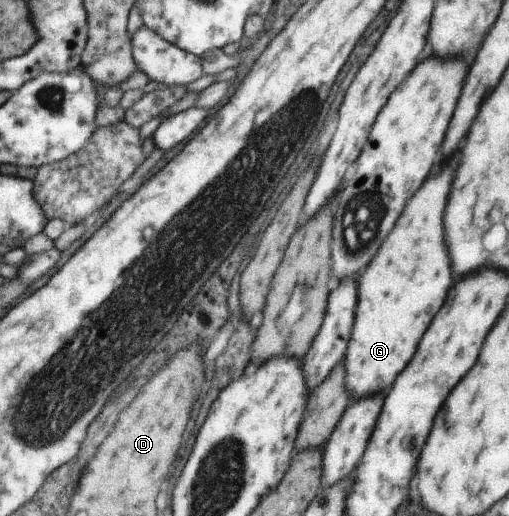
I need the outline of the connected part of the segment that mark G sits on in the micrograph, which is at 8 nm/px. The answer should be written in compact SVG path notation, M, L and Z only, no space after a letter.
M455 155L453 161L447 161L437 173L429 175L429 183L415 191L409 198L409 207L405 207L405 215L397 219L397 227L393 227L393 235L385 239L385 247L377 251L377 259L365 267L359 275L361 283L361 307L357 307L357 327L353 327L353 339L349 339L349 351L345 351L345 387L349 393L357 397L373 395L377 391L385 391L393 377L407 365L413 357L415 345L421 339L423 331L427 329L433 315L443 305L447 289L451 287L451 269L449 269L449 255L443 243L443 227L441 215L445 209L445 201L451 189L451 179L455 173L459 157Z

